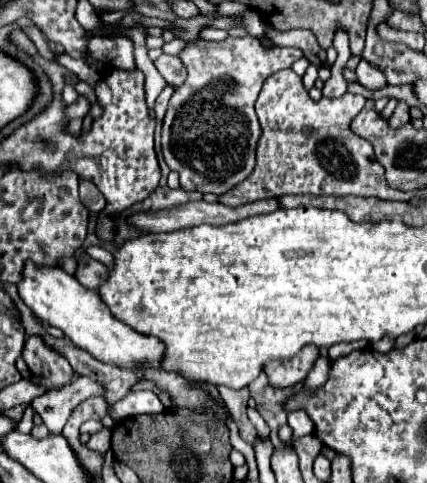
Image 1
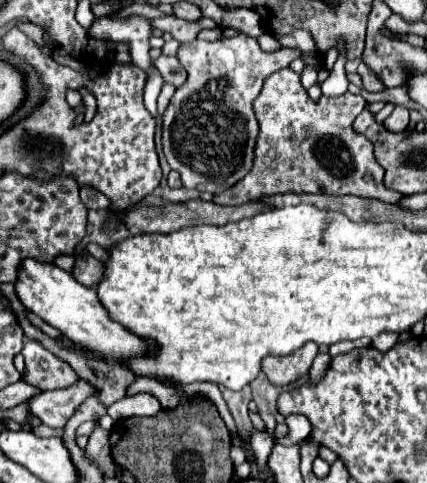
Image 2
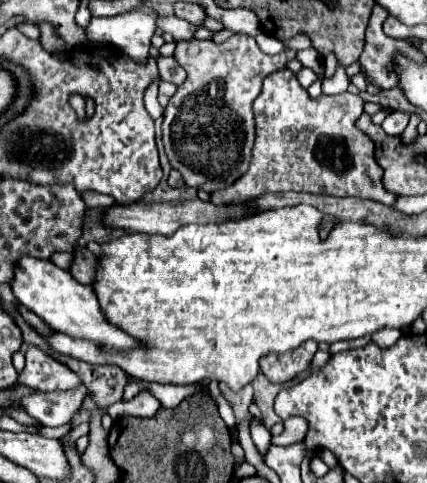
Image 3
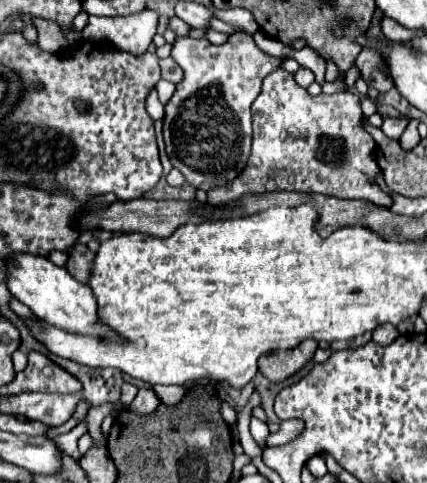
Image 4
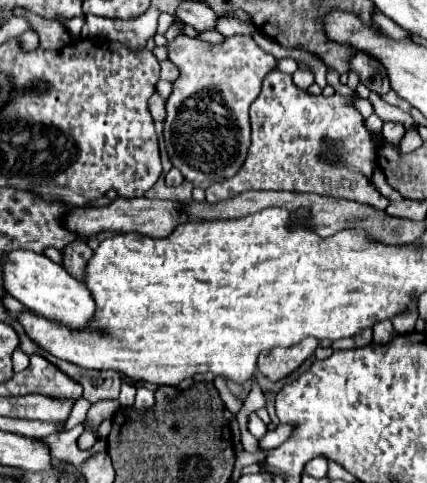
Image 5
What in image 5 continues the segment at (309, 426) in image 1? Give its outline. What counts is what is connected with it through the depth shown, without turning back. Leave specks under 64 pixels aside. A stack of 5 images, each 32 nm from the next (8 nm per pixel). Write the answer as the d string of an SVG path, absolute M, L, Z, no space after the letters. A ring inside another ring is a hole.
M278 424L276 430L266 432L264 438L258 440L258 448L260 448L260 450L272 450L272 448L278 448L290 434L292 434L292 426L288 426L288 424Z

